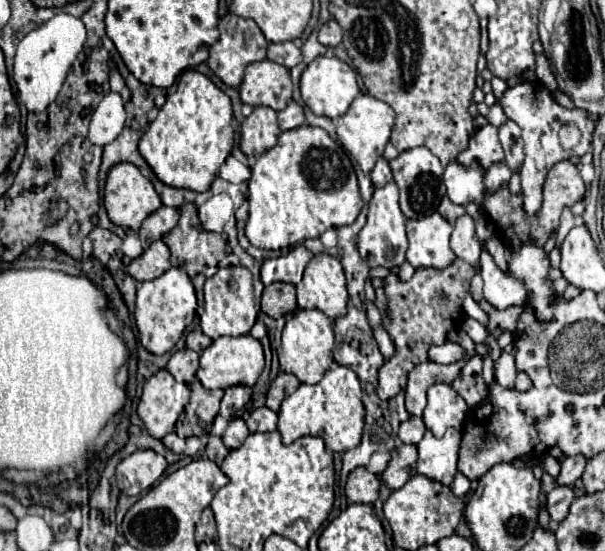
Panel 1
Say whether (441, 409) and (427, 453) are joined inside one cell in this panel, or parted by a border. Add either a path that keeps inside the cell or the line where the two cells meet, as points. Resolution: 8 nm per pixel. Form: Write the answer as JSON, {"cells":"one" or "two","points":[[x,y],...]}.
{"cells":"two","points":[[427,430],[430,430],[435,436],[438,436],[439,438],[443,437],[444,433],[449,428],[461,430]]}

